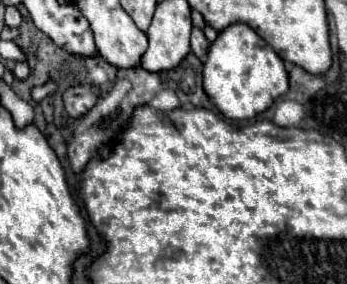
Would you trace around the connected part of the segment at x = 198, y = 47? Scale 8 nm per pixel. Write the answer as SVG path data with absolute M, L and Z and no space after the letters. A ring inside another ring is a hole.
M194 27L194 29L192 29L192 53L194 53L200 61L204 61L206 55L208 55L208 47L210 47L210 43L206 41L202 29Z

